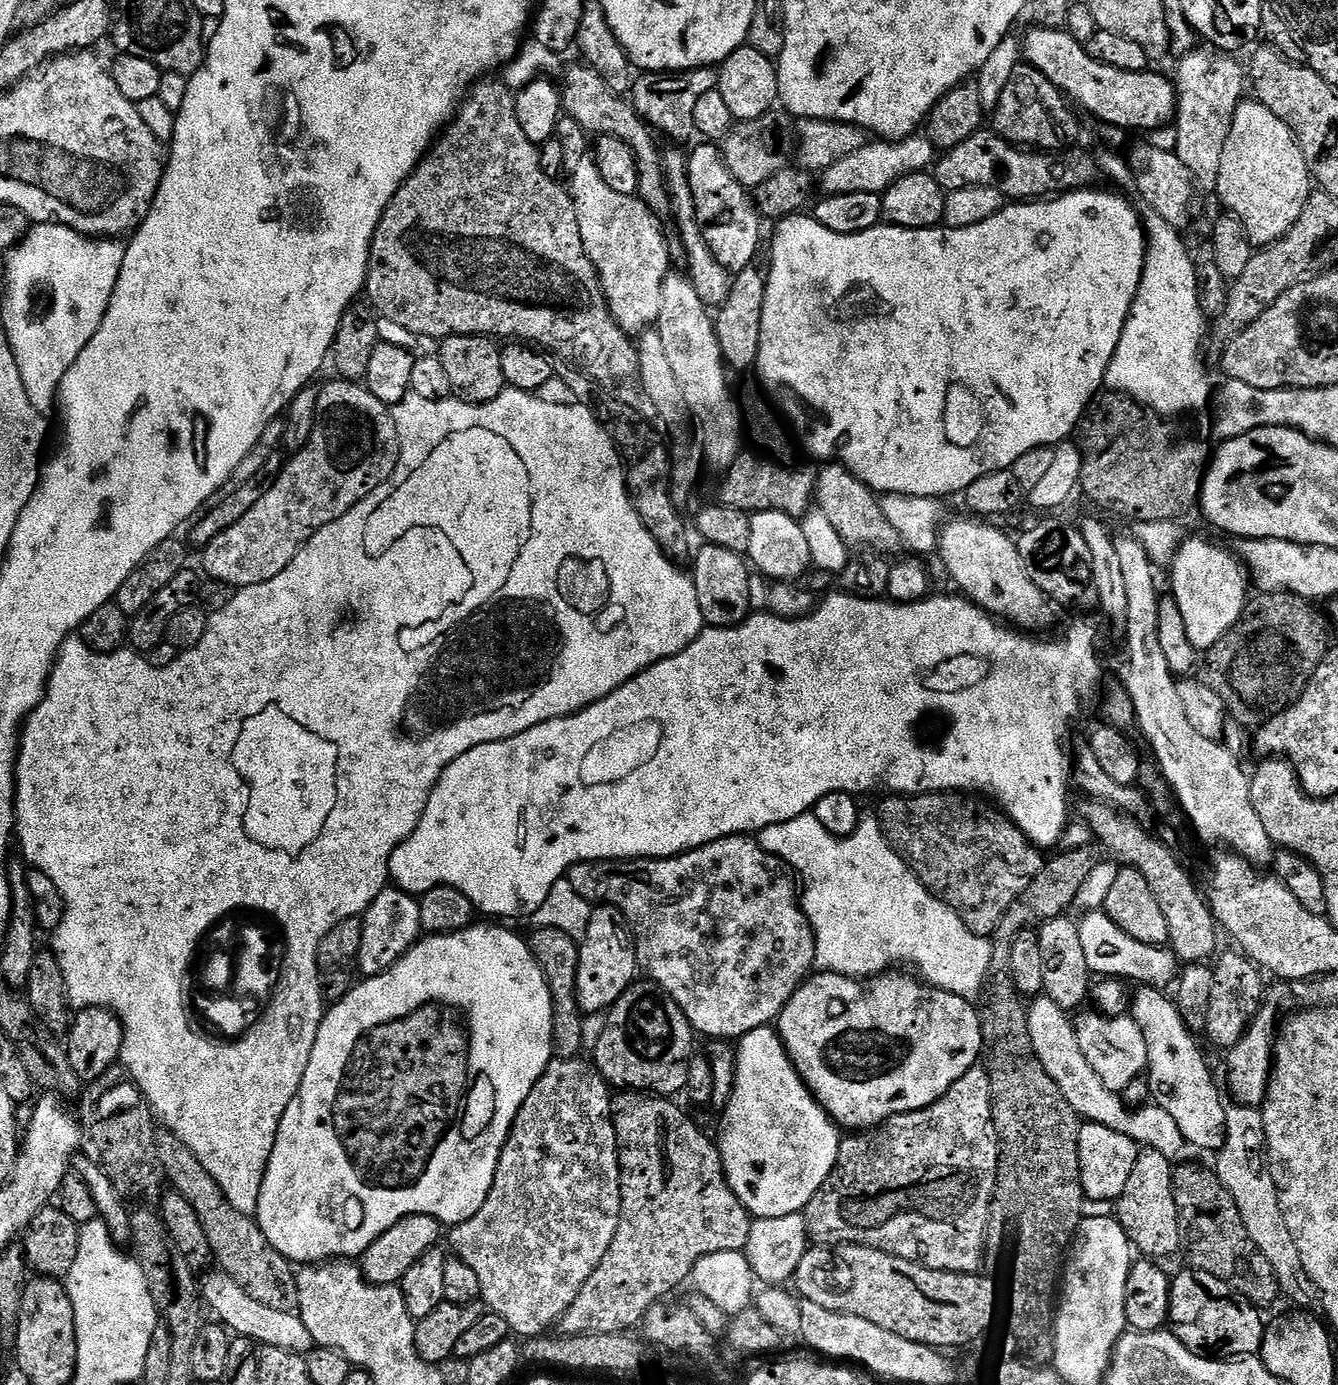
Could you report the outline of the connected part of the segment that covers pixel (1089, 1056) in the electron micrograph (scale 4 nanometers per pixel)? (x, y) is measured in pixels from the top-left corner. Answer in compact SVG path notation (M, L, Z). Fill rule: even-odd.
M1091 1011L1080 1014L1085 1016L1075 1017L1078 1046L1082 1046L1086 1062L1094 1066L1094 1074L1102 1078L1105 1086L1115 1092L1123 1093L1124 1088L1130 1086L1130 1082L1134 1082L1134 1078L1145 1075L1148 1066L1146 1038L1138 1022L1132 1019L1131 1015L1105 1016L1099 1011Z

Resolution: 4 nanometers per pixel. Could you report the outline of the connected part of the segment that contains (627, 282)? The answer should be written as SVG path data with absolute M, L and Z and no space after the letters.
M586 155L574 173L570 175L572 201L578 214L578 230L582 230L582 242L588 257L594 262L600 275L600 285L608 299L608 308L621 329L629 334L649 331L657 323L663 306L663 284L670 273L668 267L668 240L664 237L661 217L653 212L639 195L618 194L607 185L607 180L599 173L595 159Z

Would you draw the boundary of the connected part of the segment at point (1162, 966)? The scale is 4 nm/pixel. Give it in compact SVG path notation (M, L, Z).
M1089 911L1079 921L1080 937L1082 938L1082 951L1086 954L1086 964L1097 977L1119 977L1140 980L1143 985L1167 989L1168 983L1175 981L1178 976L1178 964L1170 958L1169 953L1163 947L1143 944L1138 942L1126 930L1108 917L1108 913Z

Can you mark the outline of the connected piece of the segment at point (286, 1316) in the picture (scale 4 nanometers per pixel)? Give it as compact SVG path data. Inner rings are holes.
M223 1270L207 1271L201 1281L201 1295L207 1307L216 1312L215 1316L229 1331L258 1341L258 1344L272 1347L282 1347L301 1354L312 1351L314 1343L312 1335L302 1322L300 1316L293 1311L276 1310L265 1306L262 1302L246 1293L239 1282Z

